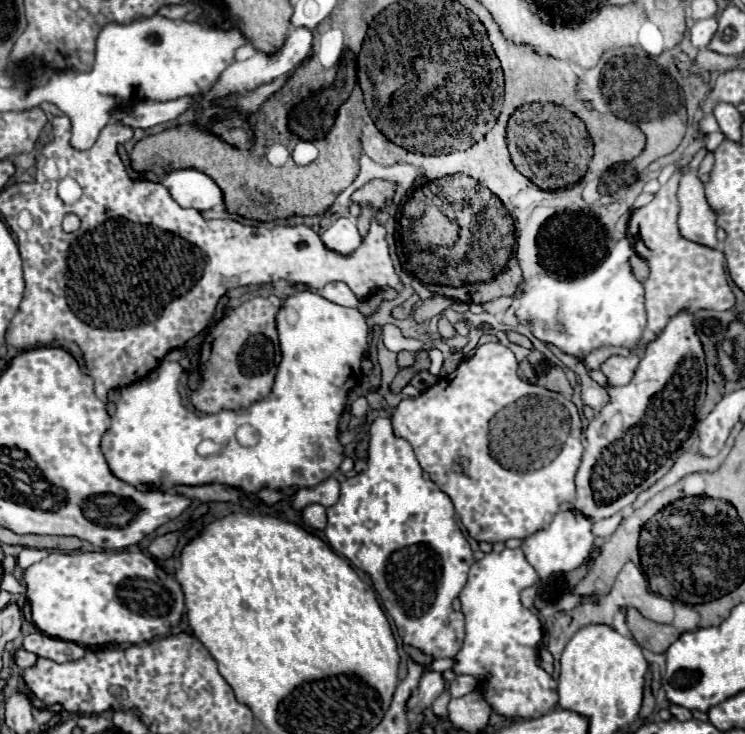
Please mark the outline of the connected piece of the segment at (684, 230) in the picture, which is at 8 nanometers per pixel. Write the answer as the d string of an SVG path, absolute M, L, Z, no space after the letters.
M695 172L681 178L679 190L679 232L683 238L707 248L717 248L715 212L709 208L703 192L703 182Z

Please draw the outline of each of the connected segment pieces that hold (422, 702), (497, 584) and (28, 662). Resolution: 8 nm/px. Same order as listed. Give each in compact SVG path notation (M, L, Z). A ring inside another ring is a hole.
M427 670L419 682L419 688L417 688L417 694L411 696L411 704L413 706L407 706L409 710L415 710L415 712L423 712L427 706L433 704L433 700L445 690L447 682L443 678L441 672L435 672L435 670Z
M505 548L503 552L489 552L481 560L477 560L469 570L469 580L465 588L459 594L461 612L465 614L467 636L459 656L455 656L457 664L453 666L453 670L457 674L471 674L477 678L485 678L485 700L491 704L495 712L503 716L539 718L557 706L557 682L537 664L537 648L543 636L541 622L535 616L535 612L527 610L519 600L521 590L533 586L537 580L539 580L537 572L527 562L523 550Z
M17 650L15 652L15 664L19 668L33 668L37 664L37 656L27 652L27 650Z

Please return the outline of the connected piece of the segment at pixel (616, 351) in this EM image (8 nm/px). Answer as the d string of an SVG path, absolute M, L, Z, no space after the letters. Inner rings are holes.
M599 348L599 350L591 352L591 354L583 360L583 364L585 364L587 372L591 372L591 370L601 370L601 364L603 364L607 358L611 358L611 356L627 356L627 354L629 354L629 352L627 352L625 348Z

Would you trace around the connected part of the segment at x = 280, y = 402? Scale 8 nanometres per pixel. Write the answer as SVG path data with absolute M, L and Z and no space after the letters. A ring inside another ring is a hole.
M297 290L293 292L291 296L285 298L283 306L279 308L277 312L277 332L279 332L279 346L281 346L281 364L277 368L277 376L275 376L275 384L273 384L273 392L261 400L261 402L255 402L251 408L239 408L239 410L223 410L219 414L195 414L191 410L187 410L183 404L181 404L181 396L177 392L177 384L179 384L179 376L183 372L183 368L179 366L179 362L167 362L163 360L159 364L159 374L157 378L153 380L141 380L141 382L135 382L131 386L125 386L121 390L121 398L117 402L117 410L113 414L113 420L111 420L111 428L105 432L103 436L103 452L107 456L107 462L111 464L111 470L115 472L115 476L119 476L121 480L125 480L127 484L135 484L135 488L145 488L147 484L157 484L161 490L169 490L171 486L175 484L189 484L189 486L195 486L195 484L209 484L209 482L219 482L219 484L227 484L227 486L233 486L233 488L241 488L241 490L247 490L247 492L259 492L263 488L313 488L317 484L321 484L323 480L331 478L333 472L339 470L341 462L343 462L343 444L339 442L339 418L343 414L343 408L345 408L345 402L347 402L347 394L349 390L357 384L357 380L362 376L361 362L365 357L367 351L367 336L369 336L369 328L367 328L367 322L365 322L365 316L355 310L355 308L345 308L345 306L337 306L329 300L325 300L323 296L319 296L317 292L311 292L311 290ZM203 440L213 440L217 444L225 444L227 448L221 448L217 454L211 454L211 456L201 456L197 452L197 446L203 442Z

